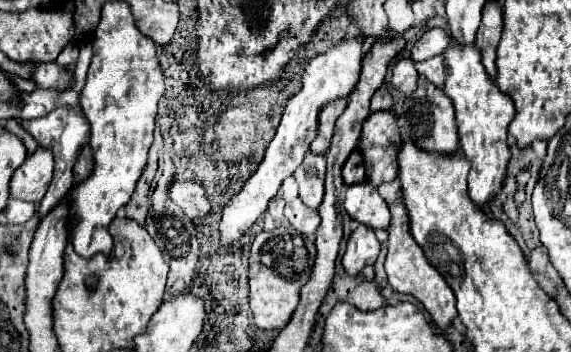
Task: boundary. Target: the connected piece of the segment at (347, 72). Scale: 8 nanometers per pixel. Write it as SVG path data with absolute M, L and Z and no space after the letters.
M354 35L348 39L342 39L336 47L332 47L328 53L318 55L308 63L302 75L302 89L288 99L282 121L278 125L278 131L274 139L270 141L266 155L258 169L252 173L252 177L244 183L244 187L234 195L230 201L238 201L238 219L236 219L236 205L224 205L222 207L222 219L220 219L220 243L224 247L230 247L236 243L246 231L244 227L252 227L256 219L268 209L268 203L272 197L276 197L280 185L284 183L286 177L290 177L302 163L316 131L318 131L318 111L324 103L334 101L338 97L348 97L350 91L356 87L358 77L360 77L360 63L362 63L362 51L364 41L362 37Z

